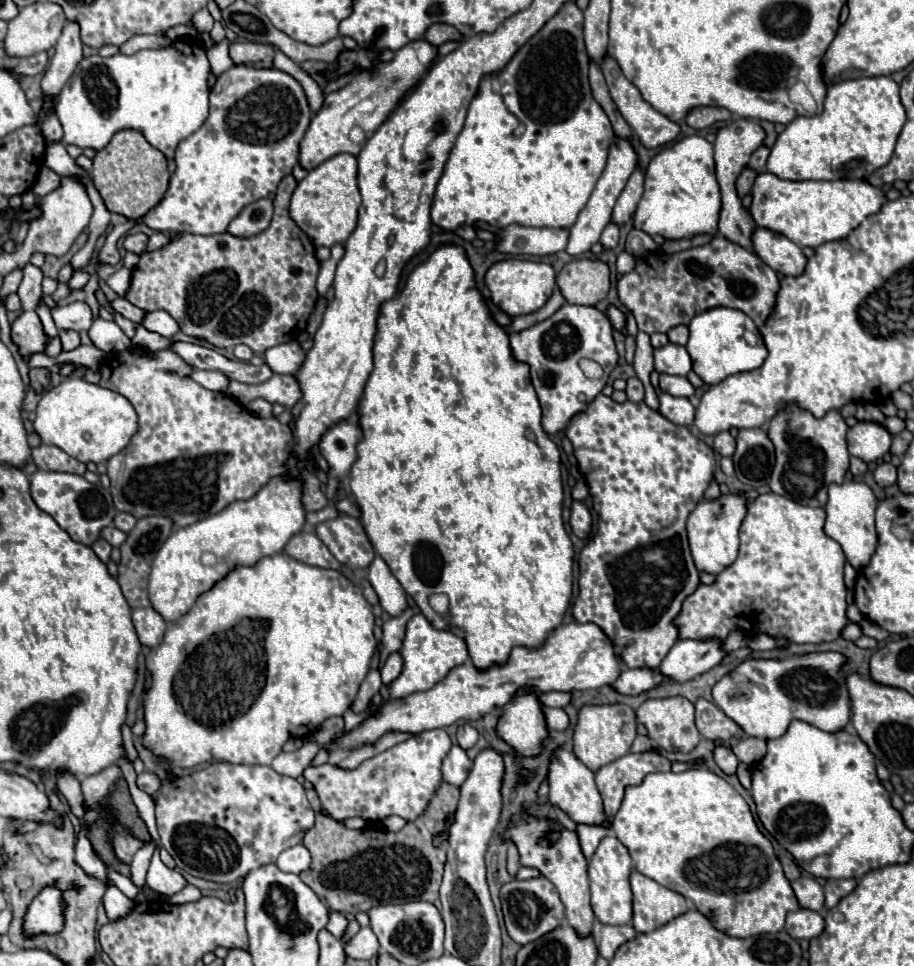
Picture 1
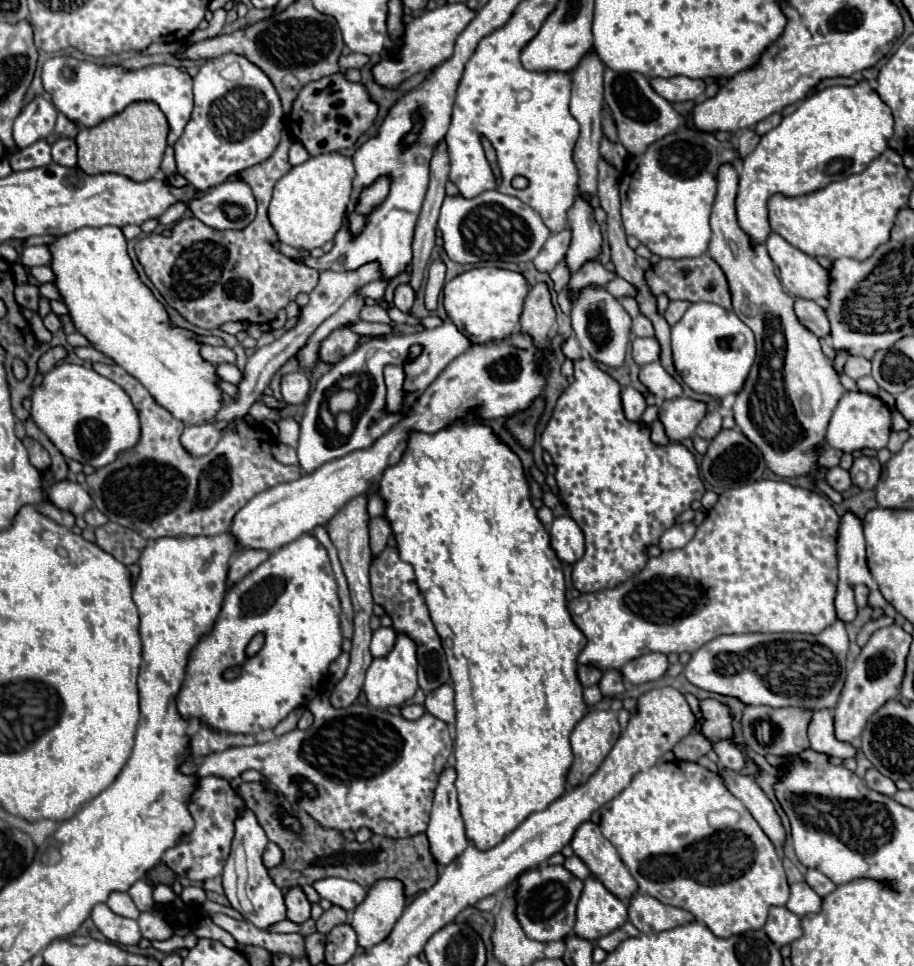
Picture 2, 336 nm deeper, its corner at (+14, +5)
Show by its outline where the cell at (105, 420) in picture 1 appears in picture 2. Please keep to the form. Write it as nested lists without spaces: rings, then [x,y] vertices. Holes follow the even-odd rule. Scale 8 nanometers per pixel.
[[[60,363],[44,375],[42,385],[32,393],[30,415],[66,459],[96,469],[112,463],[118,453],[132,449],[140,439],[138,411],[124,389],[84,365]]]

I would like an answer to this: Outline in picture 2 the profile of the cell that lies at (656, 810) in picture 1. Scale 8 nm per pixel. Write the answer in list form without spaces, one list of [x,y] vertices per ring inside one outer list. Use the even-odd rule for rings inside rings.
[[[670,761],[634,775],[630,785],[618,797],[600,807],[600,815],[602,835],[616,847],[638,887],[666,905],[690,911],[716,937],[732,937],[744,931],[762,929],[768,909],[772,905],[786,905],[790,897],[782,861],[768,835],[764,835],[744,803],[726,789],[722,777],[698,763]],[[722,809],[734,809],[740,815],[738,823],[728,827],[710,827],[708,813]]]

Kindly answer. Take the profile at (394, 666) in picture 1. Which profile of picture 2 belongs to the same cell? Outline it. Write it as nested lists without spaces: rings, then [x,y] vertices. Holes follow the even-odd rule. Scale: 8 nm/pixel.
[[[380,627],[372,635],[372,643],[370,643],[372,657],[384,657],[394,647],[394,643],[396,643],[396,631],[392,627]]]

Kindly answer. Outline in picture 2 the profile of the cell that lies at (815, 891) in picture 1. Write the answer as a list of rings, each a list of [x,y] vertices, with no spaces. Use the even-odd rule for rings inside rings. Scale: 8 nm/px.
[[[794,883],[790,885],[790,899],[786,907],[798,917],[804,917],[808,913],[818,913],[822,907],[822,899],[808,887],[808,883]]]

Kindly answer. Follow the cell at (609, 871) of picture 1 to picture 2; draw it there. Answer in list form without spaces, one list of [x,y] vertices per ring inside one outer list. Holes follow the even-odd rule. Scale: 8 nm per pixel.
[[[588,877],[578,901],[574,933],[586,941],[598,941],[622,927],[626,919],[626,903],[614,897],[596,877]]]

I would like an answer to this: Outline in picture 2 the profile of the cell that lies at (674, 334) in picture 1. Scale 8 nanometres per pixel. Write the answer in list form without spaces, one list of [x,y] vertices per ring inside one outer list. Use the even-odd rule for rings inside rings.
[[[670,301],[670,305],[668,305],[668,309],[664,311],[664,317],[668,319],[668,323],[670,325],[674,325],[684,313],[686,313],[686,309],[690,307],[690,303],[688,301]]]

